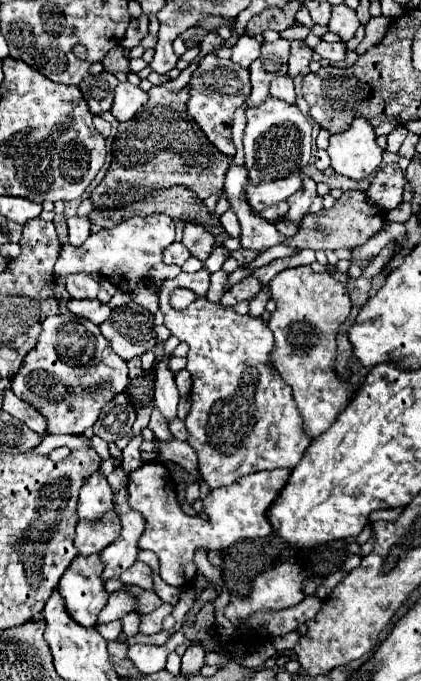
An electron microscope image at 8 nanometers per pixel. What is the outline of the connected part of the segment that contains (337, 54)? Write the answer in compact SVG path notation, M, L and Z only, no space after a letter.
M319 42L317 46L315 46L315 52L321 56L321 58L325 58L325 60L329 60L329 62L333 62L333 60L345 60L347 58L347 46L343 44L343 42Z

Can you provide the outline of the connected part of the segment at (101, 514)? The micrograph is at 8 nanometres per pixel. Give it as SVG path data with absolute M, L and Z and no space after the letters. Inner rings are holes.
M95 472L87 478L85 486L79 494L79 506L77 506L77 518L87 522L99 522L107 516L107 512L115 512L113 492L107 484L107 480Z

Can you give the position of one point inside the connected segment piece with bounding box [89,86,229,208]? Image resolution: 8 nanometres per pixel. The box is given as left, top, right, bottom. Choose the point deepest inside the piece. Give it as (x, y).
(160, 147)

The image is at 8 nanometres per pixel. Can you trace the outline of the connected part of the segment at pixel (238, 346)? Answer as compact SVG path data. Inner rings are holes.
M201 268L199 272L181 272L177 278L165 280L159 288L159 310L165 314L165 326L171 330L171 334L189 346L185 368L191 372L193 388L191 412L185 420L185 426L189 430L187 442L195 448L199 456L199 470L203 480L211 488L223 488L227 484L235 484L235 480L251 472L297 466L311 440L301 428L301 416L293 402L289 384L273 370L269 362L269 352L273 348L273 332L269 332L267 322L263 320L263 316L237 314L231 306L211 302L207 298L209 278L211 274ZM181 286L193 290L197 298L185 310L173 310L169 304L169 296L175 288Z

